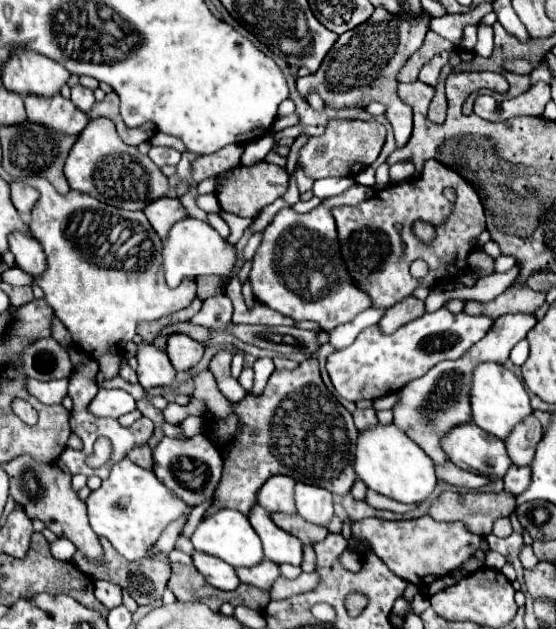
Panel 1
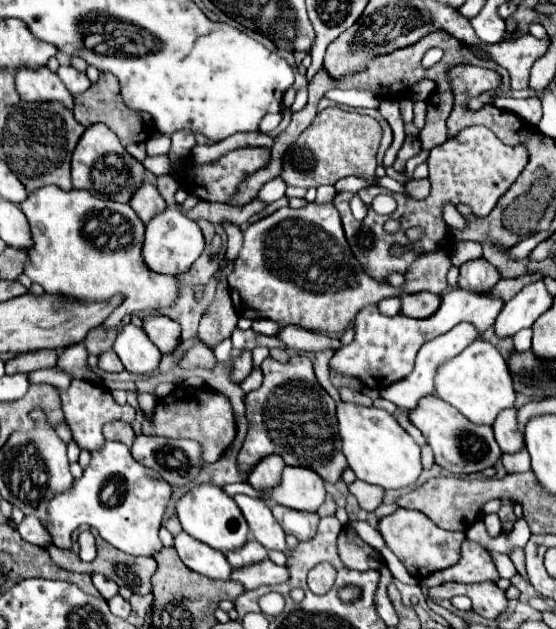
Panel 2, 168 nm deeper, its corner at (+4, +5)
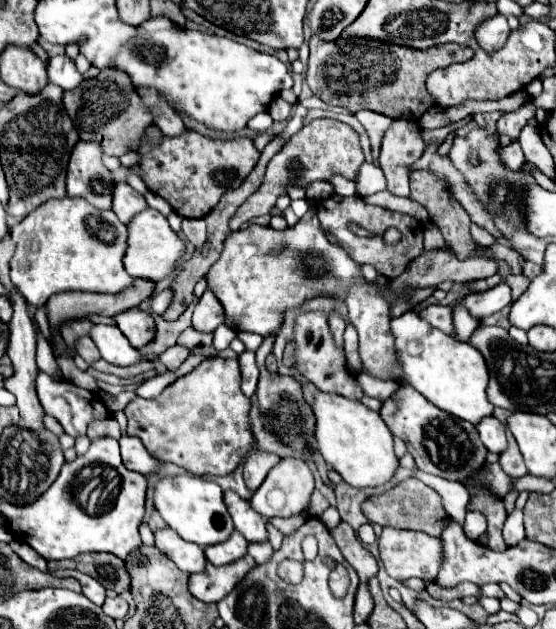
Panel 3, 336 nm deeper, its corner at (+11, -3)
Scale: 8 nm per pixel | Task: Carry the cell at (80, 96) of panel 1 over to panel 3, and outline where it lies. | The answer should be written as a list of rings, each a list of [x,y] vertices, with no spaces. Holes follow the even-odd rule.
[[[52,56],[48,62],[48,80],[58,84],[62,90],[74,90],[82,82],[82,74],[78,72],[72,58]]]

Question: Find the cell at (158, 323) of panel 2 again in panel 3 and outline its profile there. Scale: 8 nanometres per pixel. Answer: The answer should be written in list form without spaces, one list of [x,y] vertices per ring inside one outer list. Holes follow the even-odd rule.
[[[130,308],[130,310],[124,310],[124,312],[116,314],[114,320],[116,320],[116,326],[122,330],[122,334],[128,338],[128,342],[134,348],[142,348],[156,334],[154,318],[144,310]]]

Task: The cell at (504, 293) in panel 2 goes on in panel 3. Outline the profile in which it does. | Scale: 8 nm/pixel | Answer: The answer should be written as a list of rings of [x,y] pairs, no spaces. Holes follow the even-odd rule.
[[[510,274],[508,278],[506,278],[506,282],[508,282],[508,286],[512,288],[512,298],[514,300],[518,300],[522,294],[524,294],[524,290],[528,288],[528,284],[530,284],[530,280],[524,276],[524,274]]]

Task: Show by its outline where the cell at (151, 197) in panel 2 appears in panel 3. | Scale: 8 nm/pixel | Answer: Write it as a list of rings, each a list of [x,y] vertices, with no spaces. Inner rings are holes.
[[[116,182],[114,190],[112,190],[112,210],[114,214],[128,224],[130,218],[138,212],[142,212],[144,208],[148,208],[146,200],[142,194],[138,194],[134,188],[130,188],[126,182]]]

